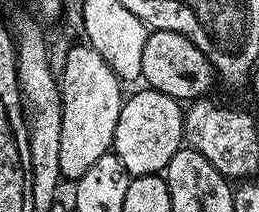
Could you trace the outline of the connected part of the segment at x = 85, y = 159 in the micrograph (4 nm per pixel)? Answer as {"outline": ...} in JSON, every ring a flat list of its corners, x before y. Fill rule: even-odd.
{"outline":[[81,43,66,53,60,73,62,91,62,118,60,119,60,171,70,183,77,183,100,159,100,155,111,152,114,147,116,123,124,100,123,82,100,59,97,51,88,43]]}

